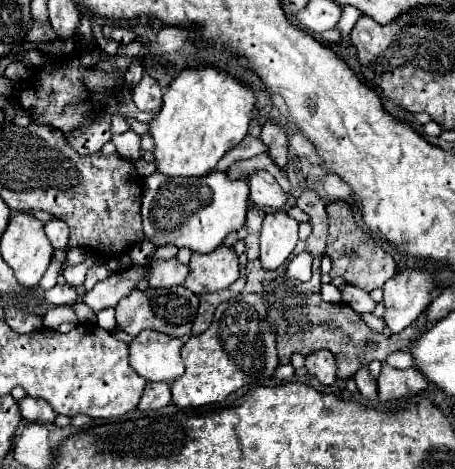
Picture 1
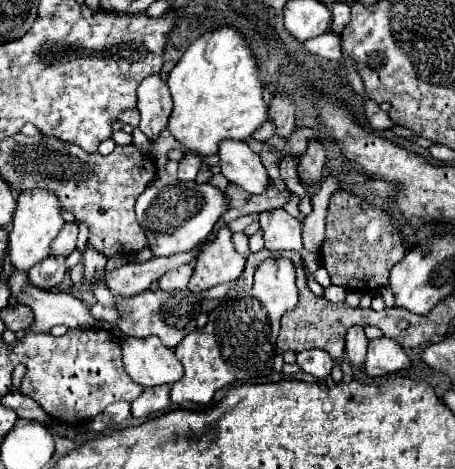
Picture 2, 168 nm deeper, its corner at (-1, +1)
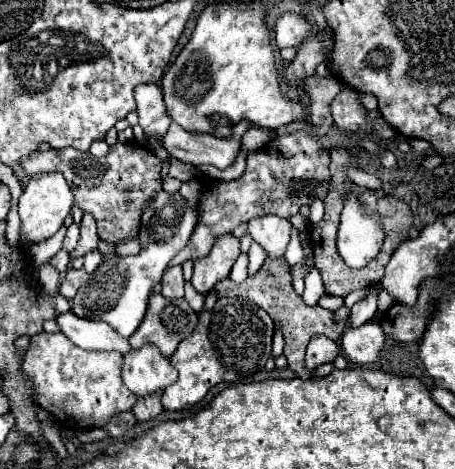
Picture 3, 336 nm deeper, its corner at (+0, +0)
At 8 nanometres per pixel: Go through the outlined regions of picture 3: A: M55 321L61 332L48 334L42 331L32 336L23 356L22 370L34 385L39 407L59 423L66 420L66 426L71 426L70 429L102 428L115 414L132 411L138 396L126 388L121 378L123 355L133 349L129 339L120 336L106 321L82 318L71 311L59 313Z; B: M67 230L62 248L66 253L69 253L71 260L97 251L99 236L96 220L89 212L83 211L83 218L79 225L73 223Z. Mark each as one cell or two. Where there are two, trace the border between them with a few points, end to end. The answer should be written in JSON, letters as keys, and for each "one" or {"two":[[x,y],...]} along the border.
{"A":{"two":[[61,333],[65,334],[79,347],[117,351],[122,355]]},"B":{"two":[[79,225],[78,241],[70,253]]}}

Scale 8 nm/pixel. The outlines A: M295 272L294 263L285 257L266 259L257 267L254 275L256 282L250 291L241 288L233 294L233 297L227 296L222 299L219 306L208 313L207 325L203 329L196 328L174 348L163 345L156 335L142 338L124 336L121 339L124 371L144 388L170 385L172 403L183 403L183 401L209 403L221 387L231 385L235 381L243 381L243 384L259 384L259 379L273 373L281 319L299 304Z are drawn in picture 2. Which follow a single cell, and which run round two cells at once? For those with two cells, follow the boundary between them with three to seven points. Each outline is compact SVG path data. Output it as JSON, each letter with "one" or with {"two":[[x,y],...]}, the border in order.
{"A":{"two":[[174,348],[174,355],[182,365],[183,374],[170,386]]}}

